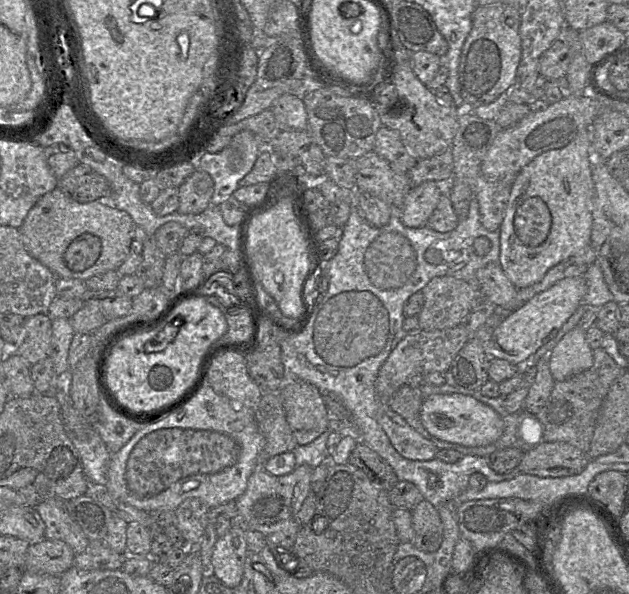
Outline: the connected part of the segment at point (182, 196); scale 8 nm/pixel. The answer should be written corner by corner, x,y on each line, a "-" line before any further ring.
196,169
179,187
178,212
182,214
199,214
209,205
214,191
212,177

